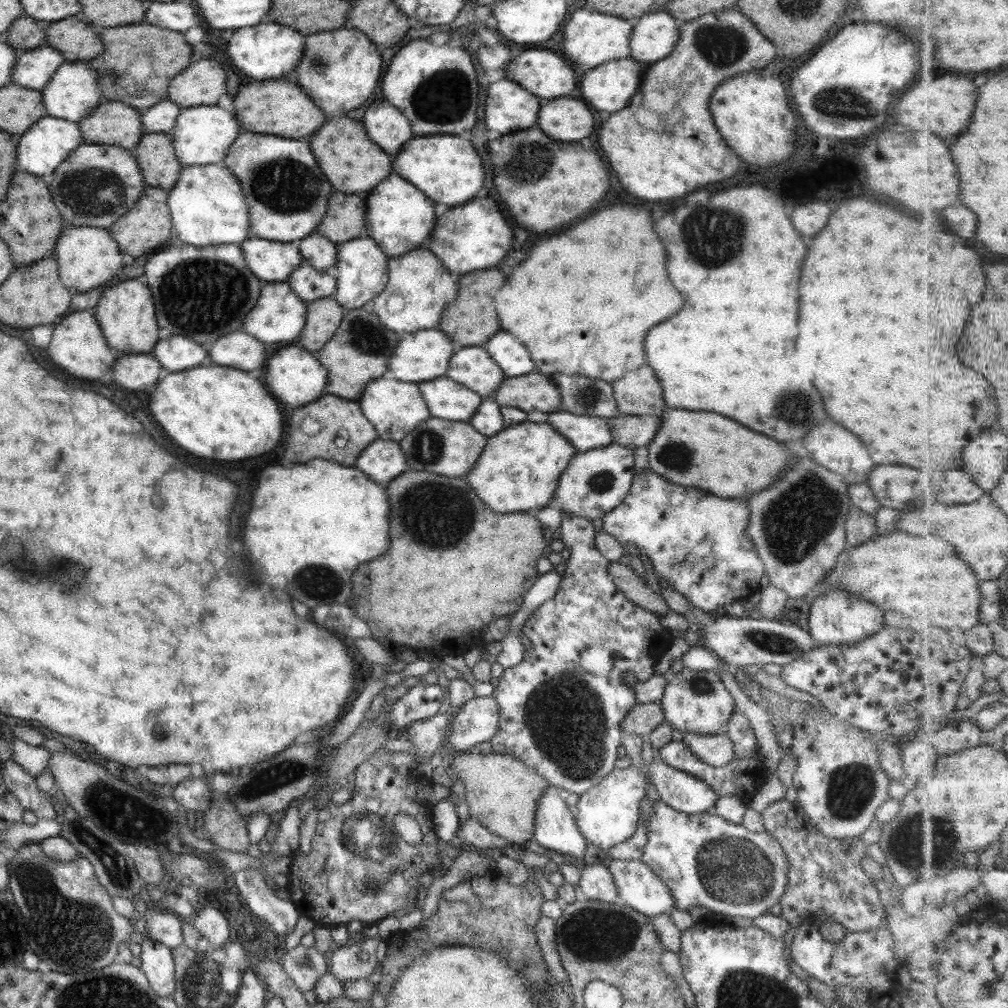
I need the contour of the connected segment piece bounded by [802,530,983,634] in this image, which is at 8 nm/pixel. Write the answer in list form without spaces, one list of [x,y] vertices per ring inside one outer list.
[[[895,530],[883,535],[875,535],[873,538],[865,541],[864,543],[858,544],[857,546],[846,547],[837,555],[835,564],[833,564],[833,566],[828,570],[828,573],[824,574],[820,578],[820,583],[815,585],[809,592],[806,592],[802,598],[810,605],[814,601],[814,598],[819,596],[822,592],[825,592],[827,588],[838,588],[838,585],[840,588],[844,588],[844,590],[846,590],[846,592],[848,592],[851,596],[859,596],[861,600],[876,606],[879,610],[885,612],[889,619],[899,620],[904,623],[934,625],[958,634],[983,623],[980,615],[981,599],[983,599],[981,596],[983,596],[983,592],[979,590],[977,578],[975,578],[973,570],[971,570],[971,568],[969,568],[969,566],[967,566],[967,564],[959,558],[959,554],[957,554],[954,545],[947,540],[943,540],[943,537],[939,535],[913,536],[905,532]]]

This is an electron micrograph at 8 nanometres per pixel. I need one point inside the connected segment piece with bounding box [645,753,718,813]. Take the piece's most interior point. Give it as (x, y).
(678, 790)

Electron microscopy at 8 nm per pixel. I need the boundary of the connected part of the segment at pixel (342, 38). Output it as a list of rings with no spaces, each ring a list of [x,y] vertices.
[[[347,26],[337,30],[305,36],[305,48],[291,76],[305,96],[313,100],[313,104],[317,104],[325,116],[361,106],[375,90],[381,72],[380,52],[365,34]]]

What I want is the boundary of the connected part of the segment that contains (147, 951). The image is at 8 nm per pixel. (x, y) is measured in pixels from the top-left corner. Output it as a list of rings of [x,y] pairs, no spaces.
[[[143,939],[140,944],[140,969],[155,995],[171,997],[175,988],[173,959],[170,948],[155,940]]]

